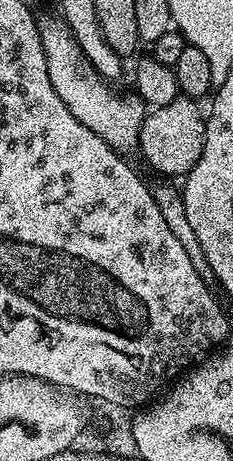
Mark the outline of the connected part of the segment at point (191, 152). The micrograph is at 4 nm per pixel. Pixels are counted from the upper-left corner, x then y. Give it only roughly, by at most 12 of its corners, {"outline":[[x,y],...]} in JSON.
{"outline":[[178,95],[149,110],[137,148],[160,175],[187,176],[206,115]]}

